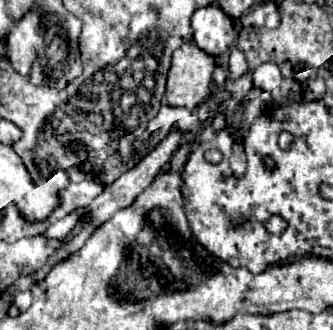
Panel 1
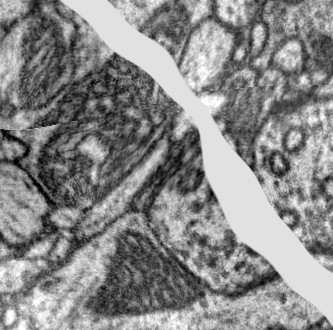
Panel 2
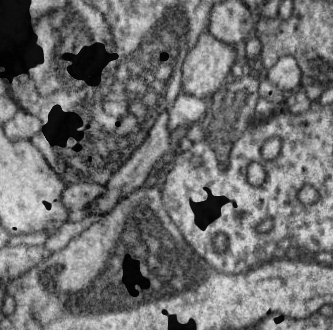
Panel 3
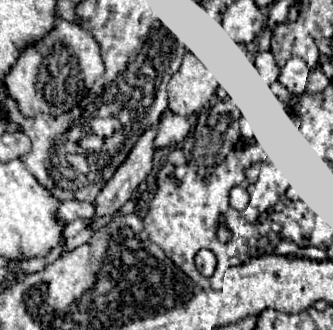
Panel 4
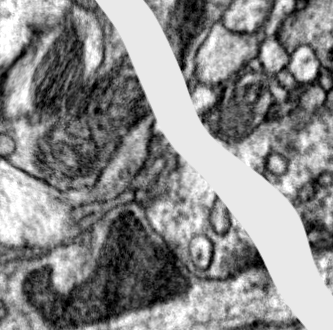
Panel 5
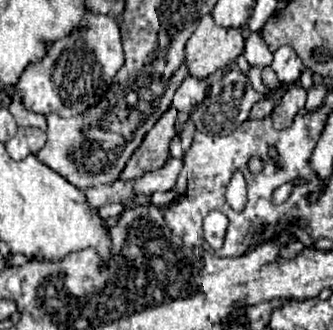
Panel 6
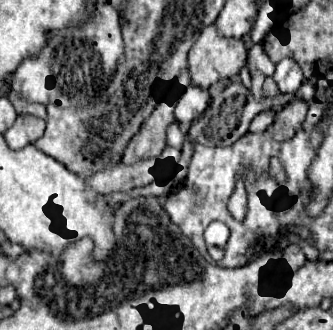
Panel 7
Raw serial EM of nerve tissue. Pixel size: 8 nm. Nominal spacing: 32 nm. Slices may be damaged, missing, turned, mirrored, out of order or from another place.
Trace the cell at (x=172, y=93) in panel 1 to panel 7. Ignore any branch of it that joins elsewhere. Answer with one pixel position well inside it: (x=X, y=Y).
(x=213, y=57)

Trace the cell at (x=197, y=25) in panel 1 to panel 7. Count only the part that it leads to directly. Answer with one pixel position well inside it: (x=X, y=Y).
(x=237, y=20)

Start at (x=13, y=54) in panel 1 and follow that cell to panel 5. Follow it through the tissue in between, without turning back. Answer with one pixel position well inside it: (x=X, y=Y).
(x=57, y=68)

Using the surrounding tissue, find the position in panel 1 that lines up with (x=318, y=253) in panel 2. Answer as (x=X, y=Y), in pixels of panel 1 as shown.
(x=309, y=257)

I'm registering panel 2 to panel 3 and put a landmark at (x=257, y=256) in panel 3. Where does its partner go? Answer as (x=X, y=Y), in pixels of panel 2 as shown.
(x=253, y=272)

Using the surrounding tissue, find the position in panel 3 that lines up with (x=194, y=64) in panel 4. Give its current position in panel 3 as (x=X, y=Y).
(x=211, y=41)

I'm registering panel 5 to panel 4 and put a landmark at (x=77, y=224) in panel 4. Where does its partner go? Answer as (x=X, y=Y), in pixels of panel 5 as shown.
(x=79, y=211)

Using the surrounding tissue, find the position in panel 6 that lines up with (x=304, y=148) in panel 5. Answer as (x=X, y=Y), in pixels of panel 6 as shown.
(x=283, y=149)

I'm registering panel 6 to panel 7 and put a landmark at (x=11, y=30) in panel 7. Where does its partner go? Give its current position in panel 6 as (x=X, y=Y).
(x=13, y=41)

